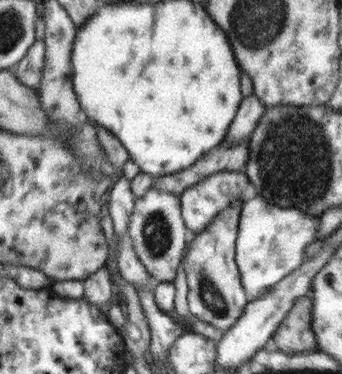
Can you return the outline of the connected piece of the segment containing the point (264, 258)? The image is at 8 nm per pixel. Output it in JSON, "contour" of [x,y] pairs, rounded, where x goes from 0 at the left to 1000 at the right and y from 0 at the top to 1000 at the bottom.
{"contour":[[[757,521],[708,543],[696,588],[684,698],[696,709],[722,794],[757,799],[860,719],[892,703],[895,666],[915,652],[936,580],[912,580],[874,559],[825,559],[775,543]]]}

